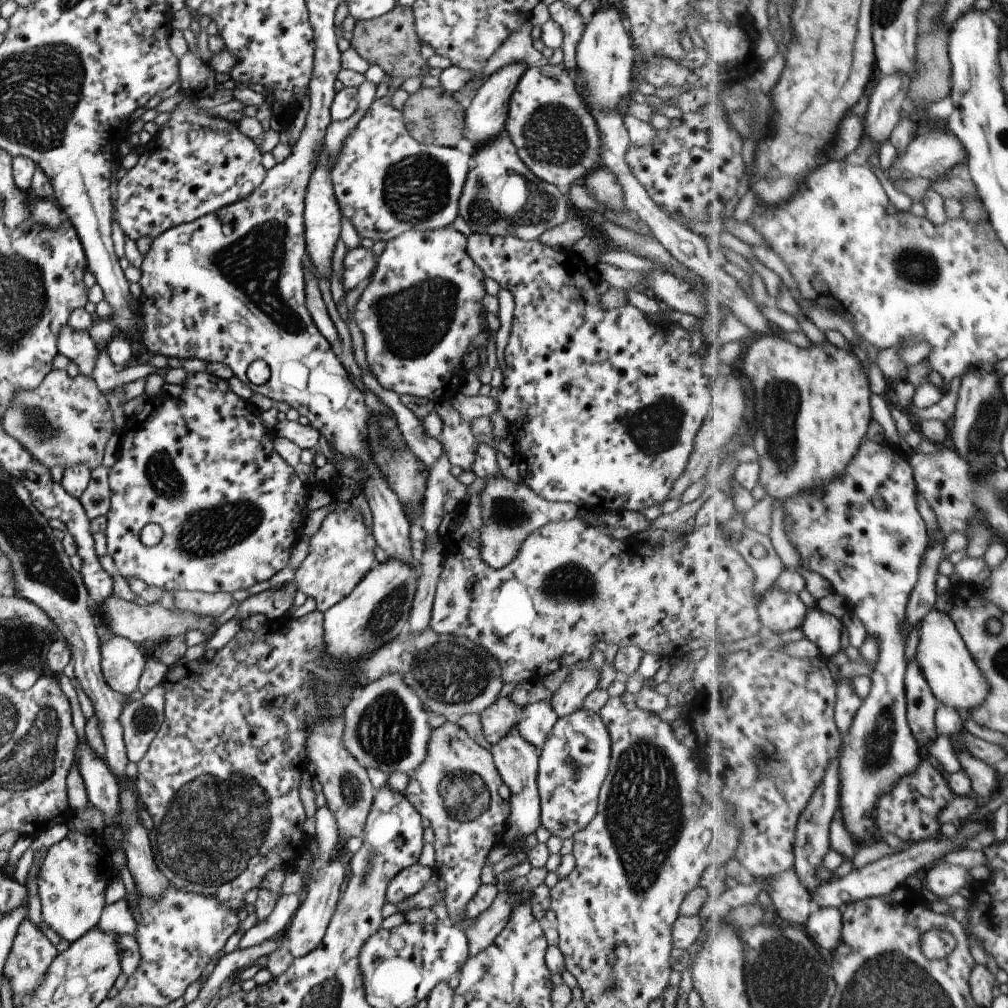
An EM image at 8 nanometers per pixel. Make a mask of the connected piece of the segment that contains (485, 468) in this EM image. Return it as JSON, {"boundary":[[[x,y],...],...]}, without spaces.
{"boundary":[[[483,443],[476,448],[475,460],[471,464],[475,478],[483,481],[479,492],[481,504],[481,530],[479,530],[479,556],[487,568],[497,570],[507,566],[519,552],[521,542],[549,522],[559,522],[575,518],[576,506],[567,502],[545,500],[528,489],[523,482],[511,482],[505,478],[495,462],[494,450]]]}

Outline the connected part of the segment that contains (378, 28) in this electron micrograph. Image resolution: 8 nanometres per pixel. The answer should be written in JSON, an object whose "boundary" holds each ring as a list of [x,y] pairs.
{"boundary":[[[395,5],[388,13],[369,20],[357,20],[351,33],[349,46],[367,62],[379,66],[389,78],[406,80],[417,77],[420,80],[429,72],[429,66],[419,54],[421,42],[415,34],[412,21],[412,8]]]}

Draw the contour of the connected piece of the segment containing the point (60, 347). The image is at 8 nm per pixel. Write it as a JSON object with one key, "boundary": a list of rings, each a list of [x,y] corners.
{"boundary":[[[67,324],[61,326],[57,336],[57,352],[77,365],[78,374],[92,376],[93,362],[97,358],[97,346],[87,330],[73,330]]]}

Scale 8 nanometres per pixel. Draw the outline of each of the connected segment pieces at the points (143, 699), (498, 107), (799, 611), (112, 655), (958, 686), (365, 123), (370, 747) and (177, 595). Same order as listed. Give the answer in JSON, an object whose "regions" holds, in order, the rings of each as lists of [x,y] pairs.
{"regions":[[[[160,683],[145,695],[124,703],[119,714],[125,756],[129,762],[139,762],[147,752],[163,720],[163,688]]],[[[517,62],[503,66],[503,68],[489,74],[476,90],[476,94],[465,109],[464,116],[466,139],[471,142],[472,148],[483,146],[485,142],[493,140],[501,130],[504,130],[509,98],[525,69],[525,64],[517,64]]],[[[774,587],[767,590],[758,603],[761,622],[774,634],[781,634],[787,630],[802,628],[807,618],[807,606],[798,594],[781,592]]],[[[111,634],[100,642],[99,656],[99,668],[105,684],[125,697],[135,696],[146,660],[138,646],[126,638]]],[[[935,608],[923,618],[915,658],[921,664],[929,686],[941,703],[972,714],[973,710],[977,710],[989,698],[991,684],[981,672],[979,663],[973,658],[972,651],[947,612]]],[[[383,96],[382,98],[377,98],[370,105],[369,108],[363,113],[363,116],[358,119],[357,124],[353,127],[353,130],[347,134],[347,138],[343,140],[343,148],[341,152],[337,154],[335,158],[335,164],[330,170],[331,175],[331,186],[340,210],[340,214],[345,216],[349,222],[353,225],[355,232],[360,236],[360,238],[371,238],[373,242],[381,240],[382,242],[387,242],[399,234],[413,230],[413,232],[424,232],[433,231],[439,228],[445,228],[445,226],[451,225],[453,220],[458,216],[458,200],[461,194],[462,186],[465,182],[465,176],[469,170],[467,162],[469,159],[469,153],[465,154],[459,150],[447,147],[438,147],[435,145],[419,144],[416,140],[411,138],[409,132],[403,124],[403,114],[400,110],[396,110],[391,106],[391,100],[389,96]]],[[[387,672],[354,692],[343,716],[343,746],[362,767],[381,770],[386,775],[403,772],[409,776],[423,762],[432,730],[429,714],[413,688],[407,686],[399,674]]],[[[175,590],[172,596],[175,608],[193,612],[201,618],[217,618],[234,602],[229,593],[221,591],[207,594],[202,591]]]]}

